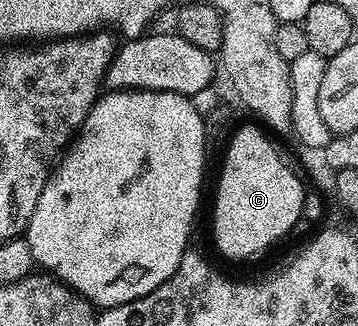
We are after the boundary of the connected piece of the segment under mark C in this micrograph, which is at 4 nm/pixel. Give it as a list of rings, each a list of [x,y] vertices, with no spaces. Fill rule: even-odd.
[[[246,124],[235,130],[222,160],[218,189],[214,192],[214,244],[219,254],[230,260],[246,260],[249,256],[260,255],[265,248],[284,239],[302,220],[302,203],[307,189],[302,188],[301,178],[286,165],[277,146],[269,140],[271,137],[261,127],[258,128]]]

